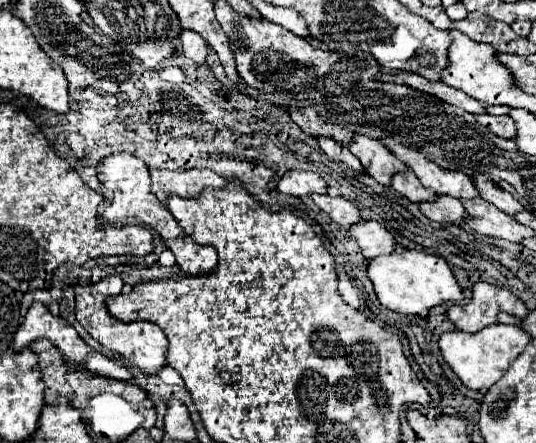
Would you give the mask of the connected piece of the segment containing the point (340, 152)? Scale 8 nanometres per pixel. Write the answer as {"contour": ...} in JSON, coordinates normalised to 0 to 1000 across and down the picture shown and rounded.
{"contour":[[[597,307],[593,325],[597,325],[597,334],[604,339],[604,348],[608,348],[616,361],[642,366],[642,370],[649,370],[653,379],[660,379],[664,388],[679,388],[675,370],[668,366],[668,357],[657,352],[657,343],[649,339],[649,330],[642,330],[642,325],[634,325],[634,321],[619,316],[619,312],[608,312],[608,307]]]}

